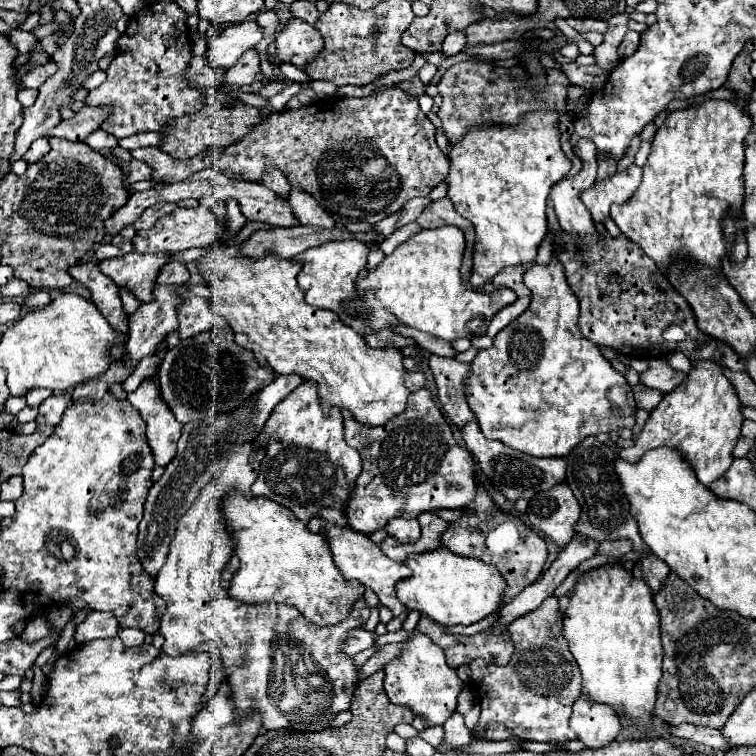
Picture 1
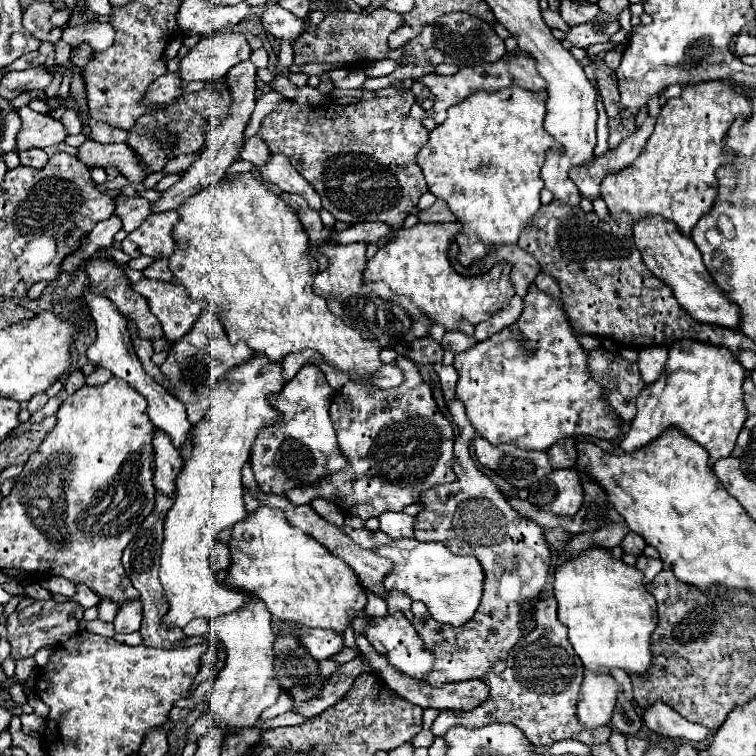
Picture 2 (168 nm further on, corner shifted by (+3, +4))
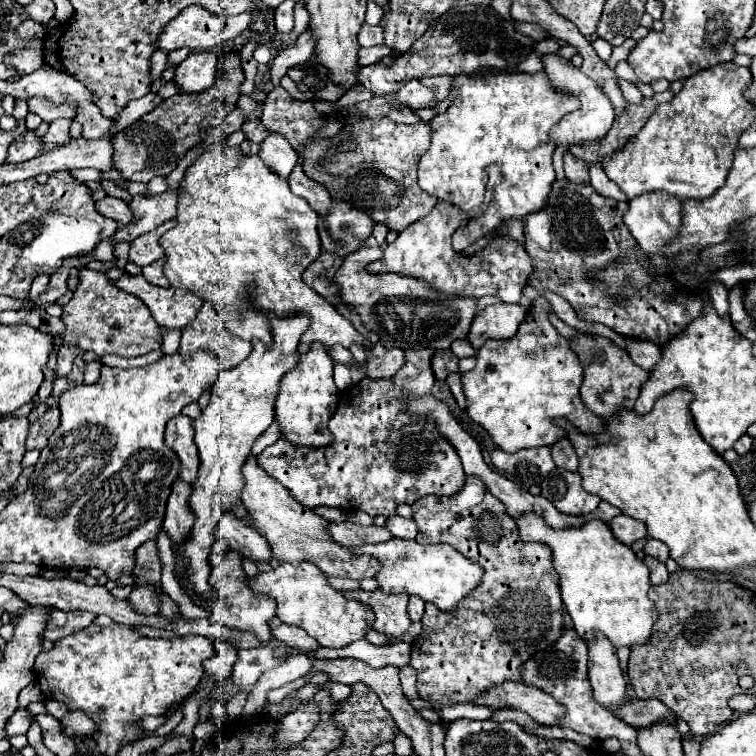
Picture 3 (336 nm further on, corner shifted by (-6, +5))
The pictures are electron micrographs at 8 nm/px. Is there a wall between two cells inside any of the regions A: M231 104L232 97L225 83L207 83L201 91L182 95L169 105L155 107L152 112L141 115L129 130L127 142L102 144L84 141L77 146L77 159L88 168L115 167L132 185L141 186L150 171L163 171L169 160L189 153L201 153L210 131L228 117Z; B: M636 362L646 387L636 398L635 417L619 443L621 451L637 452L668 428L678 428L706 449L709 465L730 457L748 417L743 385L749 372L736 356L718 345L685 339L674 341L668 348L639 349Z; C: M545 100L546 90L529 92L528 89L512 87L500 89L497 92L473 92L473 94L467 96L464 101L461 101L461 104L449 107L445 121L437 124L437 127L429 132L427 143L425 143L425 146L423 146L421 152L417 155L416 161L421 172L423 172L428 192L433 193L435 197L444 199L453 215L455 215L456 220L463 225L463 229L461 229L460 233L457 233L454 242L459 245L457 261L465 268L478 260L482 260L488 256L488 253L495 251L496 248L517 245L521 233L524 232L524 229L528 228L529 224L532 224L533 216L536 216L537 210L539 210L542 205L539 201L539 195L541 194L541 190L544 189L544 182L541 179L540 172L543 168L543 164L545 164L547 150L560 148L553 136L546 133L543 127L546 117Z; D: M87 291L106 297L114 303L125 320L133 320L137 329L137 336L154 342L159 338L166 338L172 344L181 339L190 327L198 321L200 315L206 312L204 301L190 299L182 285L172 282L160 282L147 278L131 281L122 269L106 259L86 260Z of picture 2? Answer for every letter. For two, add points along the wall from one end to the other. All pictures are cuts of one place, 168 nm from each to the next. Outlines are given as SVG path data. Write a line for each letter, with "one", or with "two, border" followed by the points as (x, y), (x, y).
A: two, border (125, 143), (135, 152), (139, 161), (149, 171)
B: two, border (668, 348), (666, 361), (659, 376), (646, 384)
C: one
D: two, border (132, 281), (130, 286), (146, 300), (149, 311), (160, 322), (164, 337)

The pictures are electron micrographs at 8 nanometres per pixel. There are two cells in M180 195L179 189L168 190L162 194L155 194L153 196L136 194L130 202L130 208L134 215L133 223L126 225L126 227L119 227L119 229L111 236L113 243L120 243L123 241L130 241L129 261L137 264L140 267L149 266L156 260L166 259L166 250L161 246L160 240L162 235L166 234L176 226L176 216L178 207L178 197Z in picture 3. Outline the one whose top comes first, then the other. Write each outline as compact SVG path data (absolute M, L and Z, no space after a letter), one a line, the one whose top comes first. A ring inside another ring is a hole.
M179 189L168 190L153 196L136 194L130 202L134 215L133 223L119 229L111 236L113 243L132 241L146 232L150 232L177 216Z
M176 219L163 222L154 230L141 234L141 236L137 236L136 239L130 241L129 261L143 267L149 266L156 260L165 260L166 250L161 246L160 240L162 235L176 226L176 223Z

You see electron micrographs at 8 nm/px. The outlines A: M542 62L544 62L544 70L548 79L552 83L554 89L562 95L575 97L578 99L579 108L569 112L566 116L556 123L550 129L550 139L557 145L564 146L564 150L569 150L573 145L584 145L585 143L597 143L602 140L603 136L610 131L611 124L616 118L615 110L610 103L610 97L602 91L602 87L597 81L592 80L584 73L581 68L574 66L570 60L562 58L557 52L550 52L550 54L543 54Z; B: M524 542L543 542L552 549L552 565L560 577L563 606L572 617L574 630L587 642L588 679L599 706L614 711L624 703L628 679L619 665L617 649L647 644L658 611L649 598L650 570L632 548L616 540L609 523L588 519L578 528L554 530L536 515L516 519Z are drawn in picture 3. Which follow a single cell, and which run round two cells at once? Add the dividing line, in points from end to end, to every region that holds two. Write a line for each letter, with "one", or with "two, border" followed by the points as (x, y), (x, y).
A: one
B: two, border (587, 643), (592, 642), (601, 634), (617, 648)

